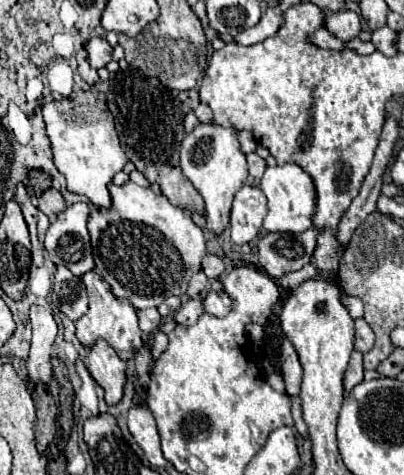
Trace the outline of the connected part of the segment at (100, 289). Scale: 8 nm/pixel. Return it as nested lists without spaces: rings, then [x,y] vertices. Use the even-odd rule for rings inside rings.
[[[95,271],[85,273],[81,279],[83,279],[85,287],[87,287],[87,293],[89,293],[89,311],[75,323],[77,325],[77,339],[87,349],[93,347],[97,339],[105,339],[117,351],[117,355],[123,361],[133,359],[133,353],[137,349],[141,349],[141,345],[143,345],[143,331],[137,325],[137,311],[135,311],[135,307],[127,299],[121,303],[121,299],[117,299],[113,295],[113,291],[107,285],[107,281],[101,275],[97,275]]]

